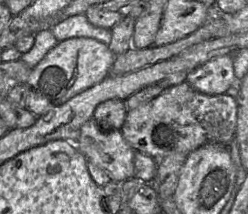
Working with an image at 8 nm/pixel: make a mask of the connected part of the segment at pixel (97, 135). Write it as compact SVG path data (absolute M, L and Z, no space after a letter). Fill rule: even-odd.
M90 119L81 127L76 146L86 160L105 170L111 180L122 183L134 177L135 150L120 130L102 130Z

